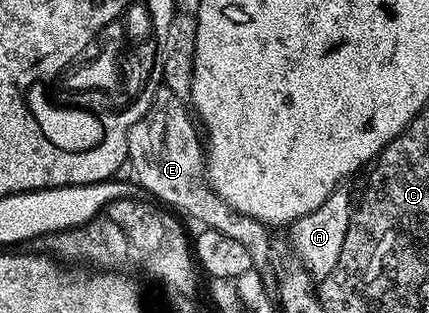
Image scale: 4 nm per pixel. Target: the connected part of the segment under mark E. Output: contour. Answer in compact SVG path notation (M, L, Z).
M163 84L155 87L150 108L130 128L126 162L129 167L132 165L131 177L143 193L145 190L145 195L173 211L181 210L189 214L194 221L201 222L201 227L226 232L226 236L238 240L238 244L246 244L246 252L250 252L253 267L264 268L267 264L272 254L272 242L268 239L269 227L250 216L239 214L212 191L205 177L206 150L197 123L185 99L174 96L174 92L170 92L170 88Z

